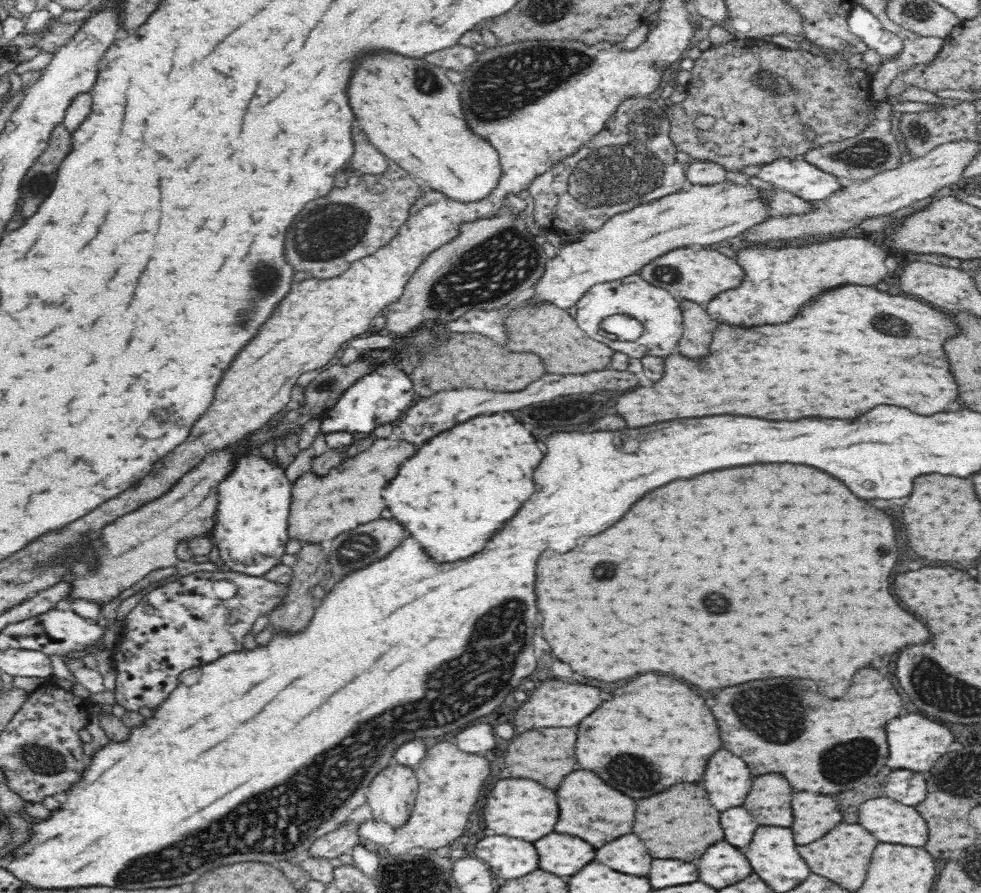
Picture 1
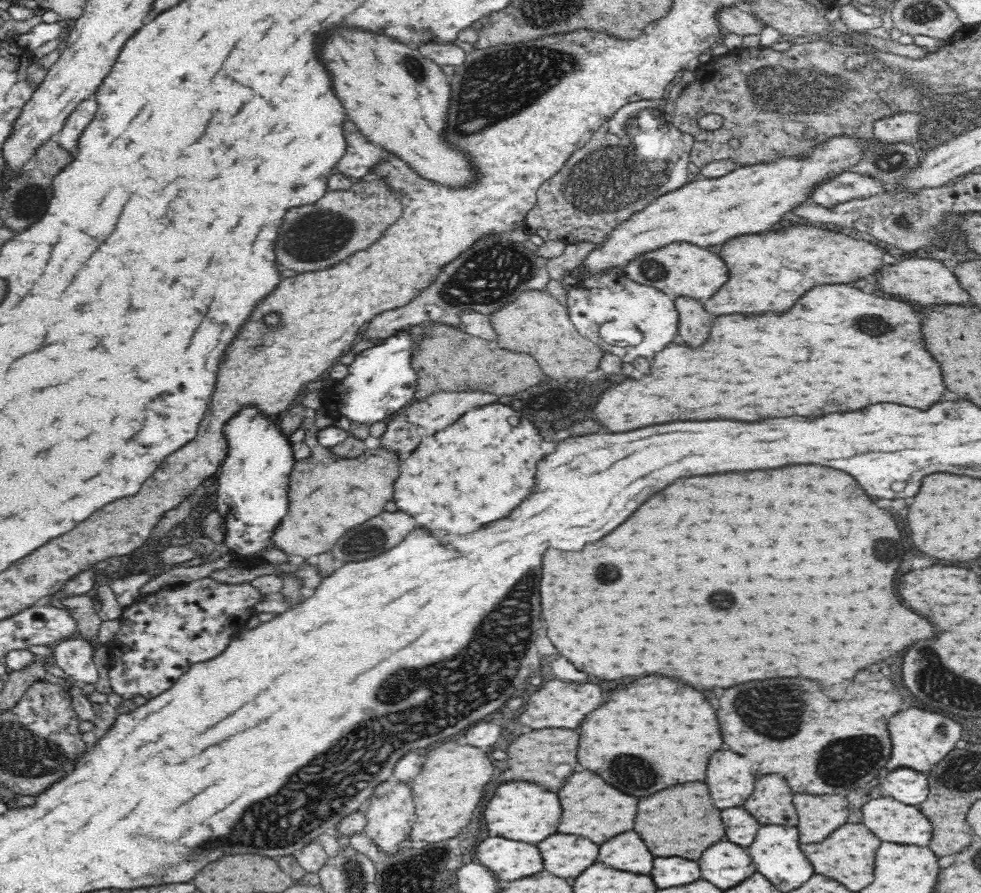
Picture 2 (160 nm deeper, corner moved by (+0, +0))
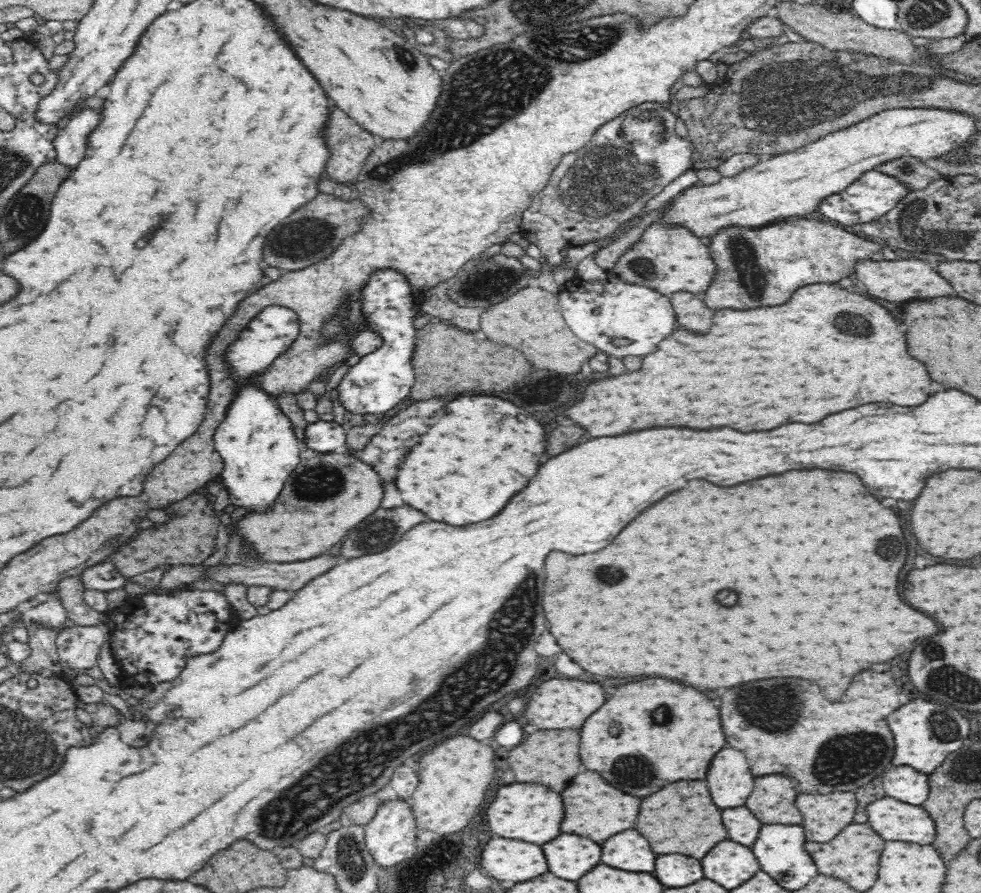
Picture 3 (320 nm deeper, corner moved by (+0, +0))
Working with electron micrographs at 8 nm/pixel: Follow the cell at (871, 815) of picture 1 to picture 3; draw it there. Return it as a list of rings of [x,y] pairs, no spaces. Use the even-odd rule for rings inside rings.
[[[894,798],[874,800],[866,806],[868,824],[884,840],[902,840],[916,844],[932,844],[934,840],[934,821],[924,808],[902,804]]]

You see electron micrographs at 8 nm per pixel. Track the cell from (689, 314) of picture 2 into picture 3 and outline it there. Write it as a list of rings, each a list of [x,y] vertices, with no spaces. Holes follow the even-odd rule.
[[[789,217],[782,221],[762,226],[762,228],[732,228],[728,234],[716,234],[714,244],[710,240],[709,248],[712,248],[712,258],[718,267],[714,284],[710,284],[705,290],[704,302],[697,295],[688,292],[673,293],[671,303],[674,307],[677,322],[680,322],[682,330],[694,332],[694,334],[706,334],[712,324],[712,310],[724,310],[724,308],[734,308],[734,310],[750,310],[750,308],[762,308],[762,306],[782,306],[786,304],[792,294],[808,284],[836,284],[850,274],[856,272],[856,266],[860,260],[872,260],[874,262],[884,260],[882,245],[876,241],[866,240],[854,233],[828,222],[812,219],[802,219]]]

